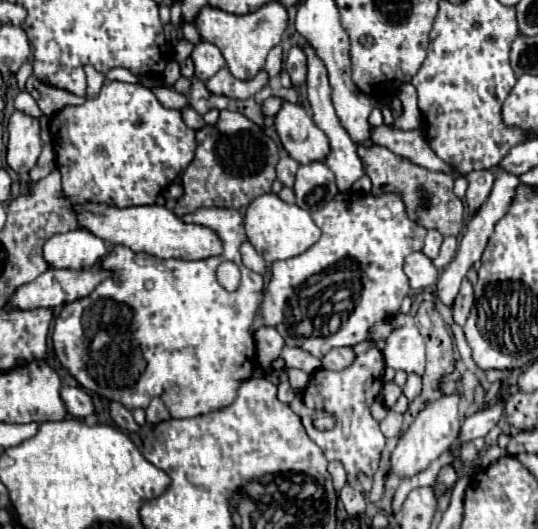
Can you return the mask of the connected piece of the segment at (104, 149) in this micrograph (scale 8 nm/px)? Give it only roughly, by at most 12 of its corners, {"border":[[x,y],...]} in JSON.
{"border":[[112,81],[50,119],[74,203],[154,205],[194,129]]}

